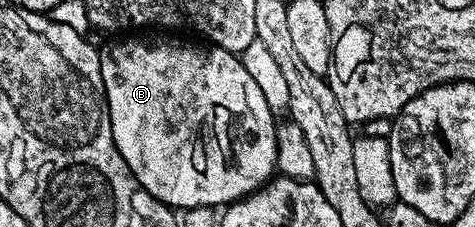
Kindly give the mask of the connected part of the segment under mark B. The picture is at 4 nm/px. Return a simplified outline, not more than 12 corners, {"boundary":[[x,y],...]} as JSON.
{"boundary":[[100,50],[115,147],[177,211],[274,176],[278,122],[238,54]]}

